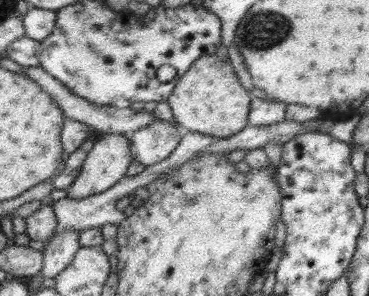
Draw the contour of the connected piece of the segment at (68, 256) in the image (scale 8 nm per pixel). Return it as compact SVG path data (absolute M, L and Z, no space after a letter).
M76 228L58 231L43 250L42 279L54 278L61 273L80 247L80 233Z

